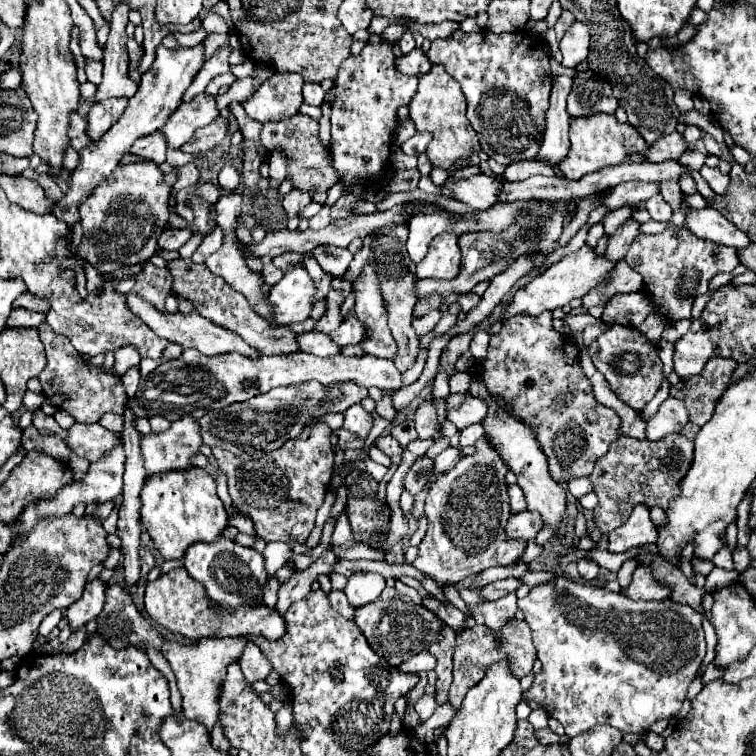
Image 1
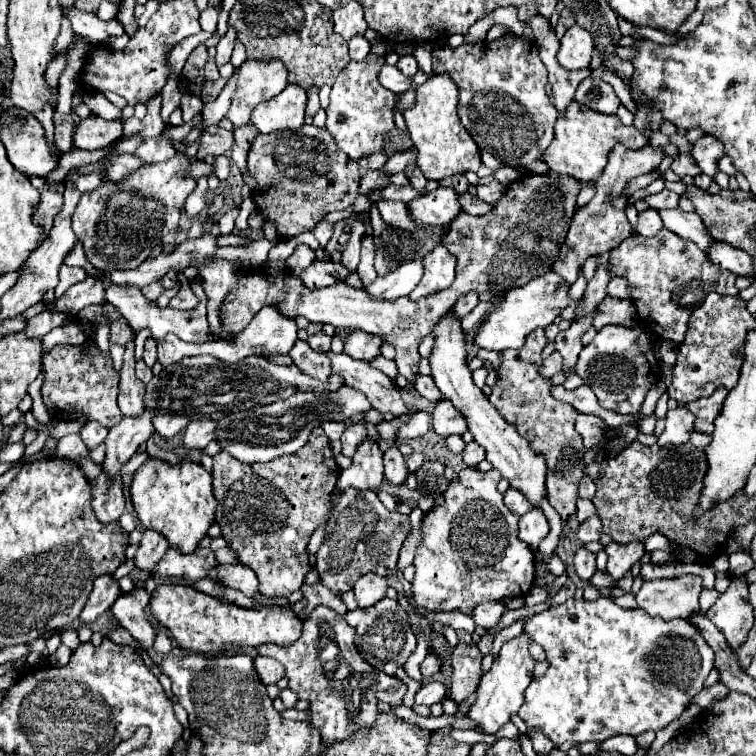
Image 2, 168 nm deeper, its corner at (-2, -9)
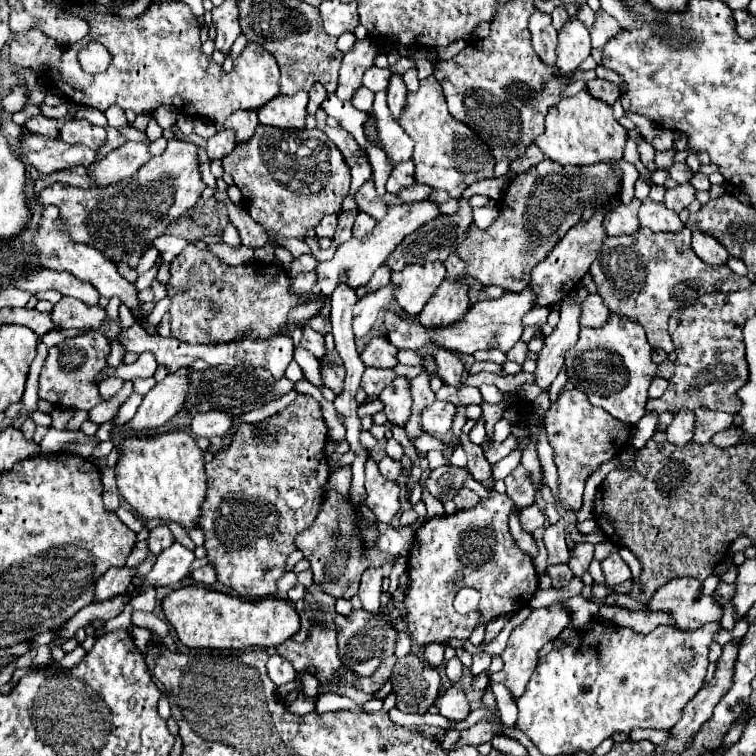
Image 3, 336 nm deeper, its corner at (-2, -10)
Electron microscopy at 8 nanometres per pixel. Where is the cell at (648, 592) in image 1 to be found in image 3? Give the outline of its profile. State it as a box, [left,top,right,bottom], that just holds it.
[588,560,722,631]

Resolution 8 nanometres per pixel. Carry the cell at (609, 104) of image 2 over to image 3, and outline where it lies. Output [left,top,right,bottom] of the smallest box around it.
[586,79,620,105]

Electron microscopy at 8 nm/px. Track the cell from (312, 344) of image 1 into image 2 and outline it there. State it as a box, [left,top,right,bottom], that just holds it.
[326,352,408,418]

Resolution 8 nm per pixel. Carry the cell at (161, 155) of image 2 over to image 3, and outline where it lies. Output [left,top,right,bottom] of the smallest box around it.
[86,141,150,189]

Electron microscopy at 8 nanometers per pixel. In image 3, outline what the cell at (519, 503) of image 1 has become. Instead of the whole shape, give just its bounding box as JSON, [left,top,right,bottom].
[506,465,536,509]

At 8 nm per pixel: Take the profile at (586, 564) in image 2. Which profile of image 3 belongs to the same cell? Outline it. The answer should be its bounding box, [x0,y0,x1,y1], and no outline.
[568,543,594,577]

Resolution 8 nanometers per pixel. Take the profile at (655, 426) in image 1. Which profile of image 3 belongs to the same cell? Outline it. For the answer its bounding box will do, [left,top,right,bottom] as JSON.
[666,411,694,445]

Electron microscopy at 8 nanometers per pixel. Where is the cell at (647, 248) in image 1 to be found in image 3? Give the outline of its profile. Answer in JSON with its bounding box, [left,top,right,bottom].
[588,229,750,353]

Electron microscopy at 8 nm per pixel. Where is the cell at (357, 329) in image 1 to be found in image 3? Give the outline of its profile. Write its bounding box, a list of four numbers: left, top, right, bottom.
[360,337,398,369]

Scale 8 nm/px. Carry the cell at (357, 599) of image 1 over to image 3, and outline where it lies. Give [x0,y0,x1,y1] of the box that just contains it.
[358,567,384,613]

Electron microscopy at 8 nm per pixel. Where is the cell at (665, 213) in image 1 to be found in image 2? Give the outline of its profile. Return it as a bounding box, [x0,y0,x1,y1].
[634,208,664,236]

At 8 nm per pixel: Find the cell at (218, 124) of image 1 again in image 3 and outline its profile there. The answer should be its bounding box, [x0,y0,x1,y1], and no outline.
[206,129,236,161]

